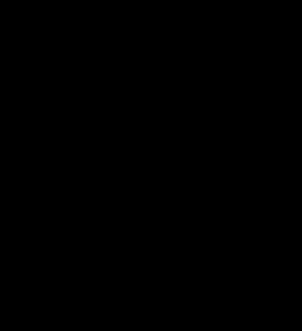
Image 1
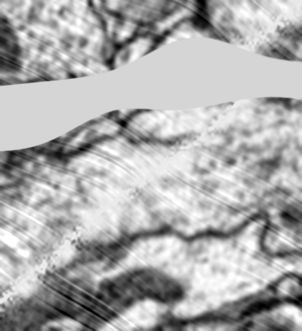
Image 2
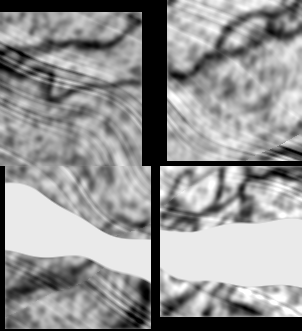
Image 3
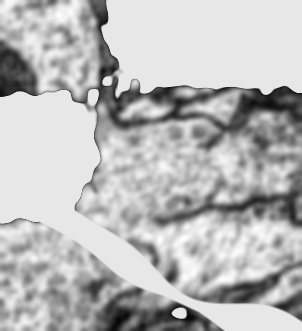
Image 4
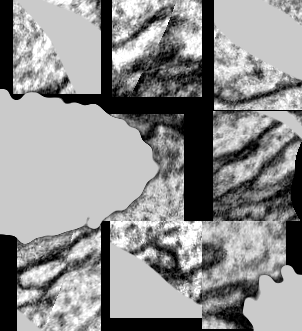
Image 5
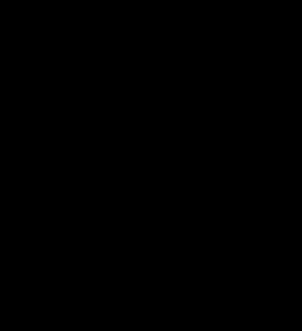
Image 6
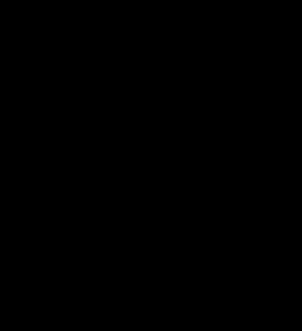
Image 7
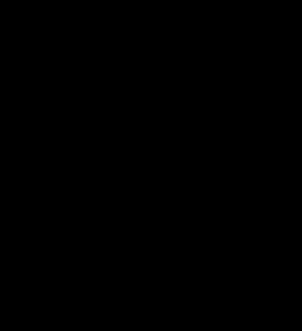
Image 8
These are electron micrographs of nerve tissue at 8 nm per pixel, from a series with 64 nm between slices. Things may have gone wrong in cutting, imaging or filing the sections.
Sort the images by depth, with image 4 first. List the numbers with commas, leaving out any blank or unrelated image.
4, 5, 2, 3

